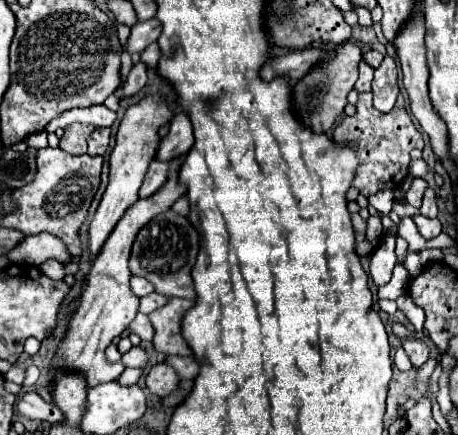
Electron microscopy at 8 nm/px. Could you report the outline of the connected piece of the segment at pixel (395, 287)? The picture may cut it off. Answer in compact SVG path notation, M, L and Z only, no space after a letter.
M396 265L394 267L394 273L392 273L392 279L378 287L378 297L380 299L398 299L400 295L406 293L406 281L408 281L408 271L404 265Z

